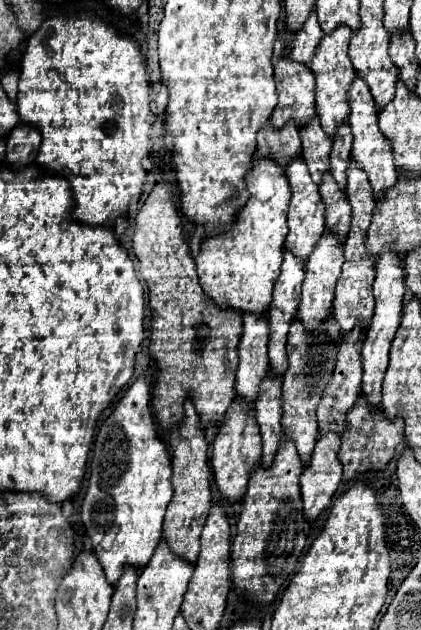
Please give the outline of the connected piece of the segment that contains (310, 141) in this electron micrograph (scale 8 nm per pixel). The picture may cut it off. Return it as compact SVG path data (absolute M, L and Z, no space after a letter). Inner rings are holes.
M318 117L310 125L300 129L300 137L302 137L302 147L304 147L302 157L308 165L312 181L320 185L320 177L324 175L324 169L330 169L328 153L332 149L332 139L320 127Z

